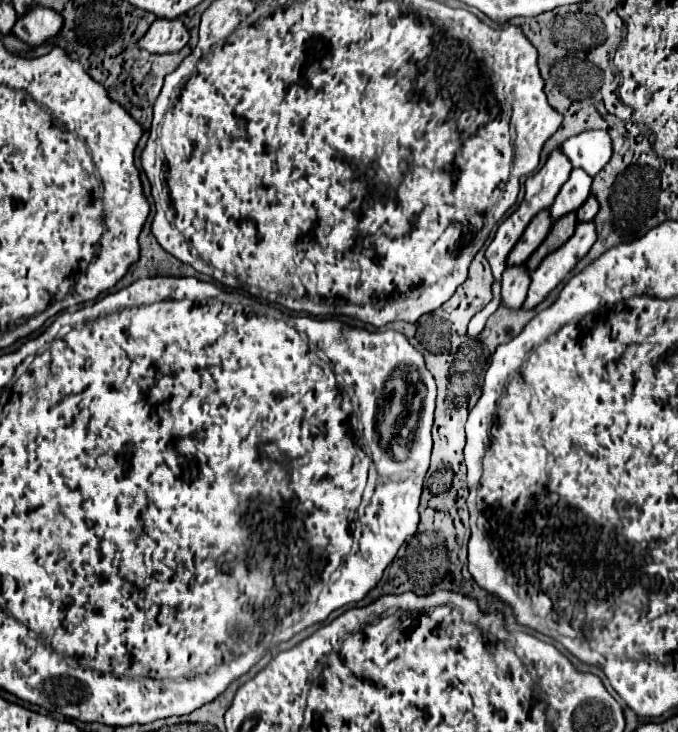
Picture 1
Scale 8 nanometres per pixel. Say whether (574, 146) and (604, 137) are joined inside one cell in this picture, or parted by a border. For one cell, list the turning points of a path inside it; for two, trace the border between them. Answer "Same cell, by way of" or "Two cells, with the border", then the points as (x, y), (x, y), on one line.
Same cell, by way of (581, 142)

